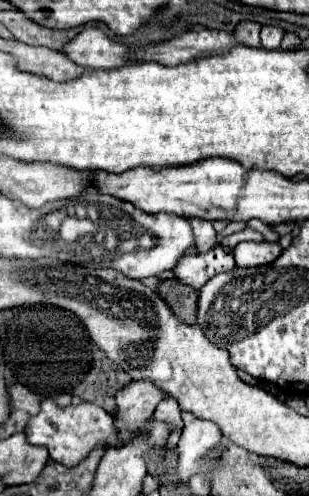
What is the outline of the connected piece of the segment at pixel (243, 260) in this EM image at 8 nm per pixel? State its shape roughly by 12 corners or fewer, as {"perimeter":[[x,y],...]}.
{"perimeter":[[240,242],[234,248],[242,268],[274,262],[282,252],[278,242]]}

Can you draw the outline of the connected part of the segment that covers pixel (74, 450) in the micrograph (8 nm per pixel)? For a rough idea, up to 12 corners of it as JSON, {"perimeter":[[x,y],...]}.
{"perimeter":[[42,400],[28,440],[76,466],[94,448],[120,448],[114,418],[82,402]]}

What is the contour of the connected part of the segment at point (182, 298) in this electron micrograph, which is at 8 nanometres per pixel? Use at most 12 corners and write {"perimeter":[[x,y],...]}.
{"perimeter":[[162,280],[158,296],[186,324],[196,324],[198,292]]}

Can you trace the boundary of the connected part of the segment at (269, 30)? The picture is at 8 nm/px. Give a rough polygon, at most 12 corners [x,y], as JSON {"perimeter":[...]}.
{"perimeter":[[264,26],[260,32],[264,50],[278,50],[282,30]]}

